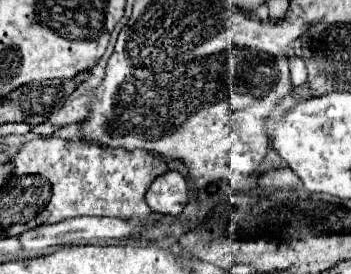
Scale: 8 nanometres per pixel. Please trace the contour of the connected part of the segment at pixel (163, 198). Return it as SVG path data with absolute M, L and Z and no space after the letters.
M166 171L148 189L146 201L152 211L162 215L180 215L188 203L186 179L176 171Z

